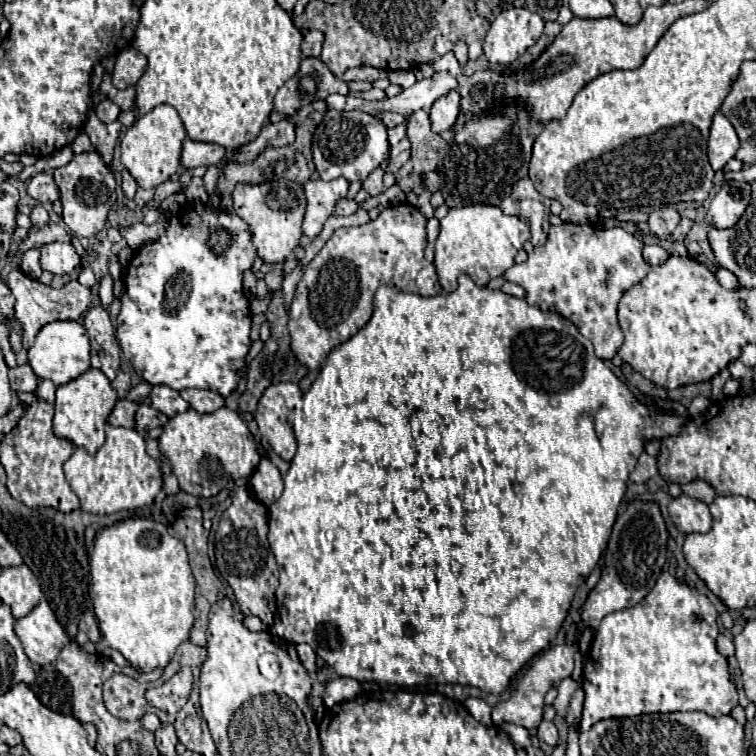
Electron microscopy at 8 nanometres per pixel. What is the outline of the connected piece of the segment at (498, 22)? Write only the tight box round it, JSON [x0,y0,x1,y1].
[483,6,545,64]

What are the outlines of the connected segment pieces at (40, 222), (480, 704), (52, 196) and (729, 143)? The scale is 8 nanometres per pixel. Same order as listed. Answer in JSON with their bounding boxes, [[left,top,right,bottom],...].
[[29,204,49,228],[465,698,491,726],[27,172,60,204],[707,112,739,170]]

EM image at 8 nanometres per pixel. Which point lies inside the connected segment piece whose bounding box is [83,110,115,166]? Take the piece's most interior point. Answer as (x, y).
(96, 130)

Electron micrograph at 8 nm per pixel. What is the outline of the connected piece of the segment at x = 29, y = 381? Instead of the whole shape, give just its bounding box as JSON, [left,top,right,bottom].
[9,364,37,392]

